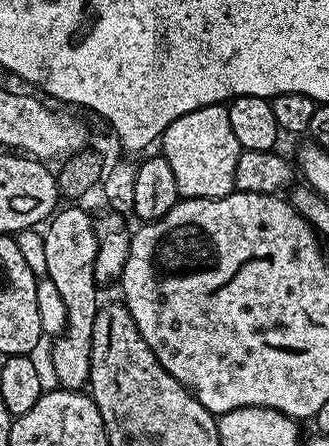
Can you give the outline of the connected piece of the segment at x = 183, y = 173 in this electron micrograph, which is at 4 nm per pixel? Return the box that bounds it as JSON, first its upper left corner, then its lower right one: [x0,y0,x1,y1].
[160,103,242,199]

